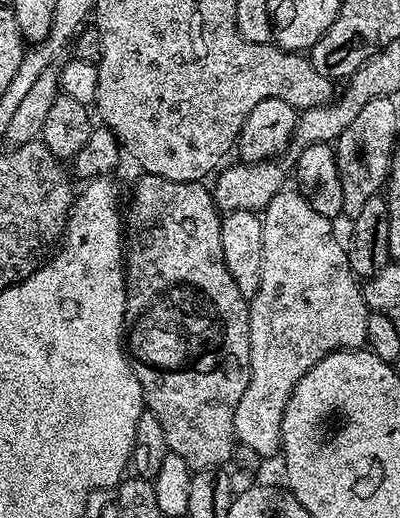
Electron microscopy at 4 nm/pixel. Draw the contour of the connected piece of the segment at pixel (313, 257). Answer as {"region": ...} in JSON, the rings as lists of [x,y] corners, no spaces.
{"region":[[[301,190],[277,191],[261,212],[264,229],[264,249],[260,269],[260,289],[250,304],[250,380],[240,405],[236,405],[234,434],[238,443],[256,449],[263,457],[277,456],[282,445],[282,418],[292,389],[316,361],[333,351],[353,351],[361,348],[368,333],[370,311],[362,295],[359,280],[350,270],[346,247],[333,235],[335,224],[320,217]]]}

